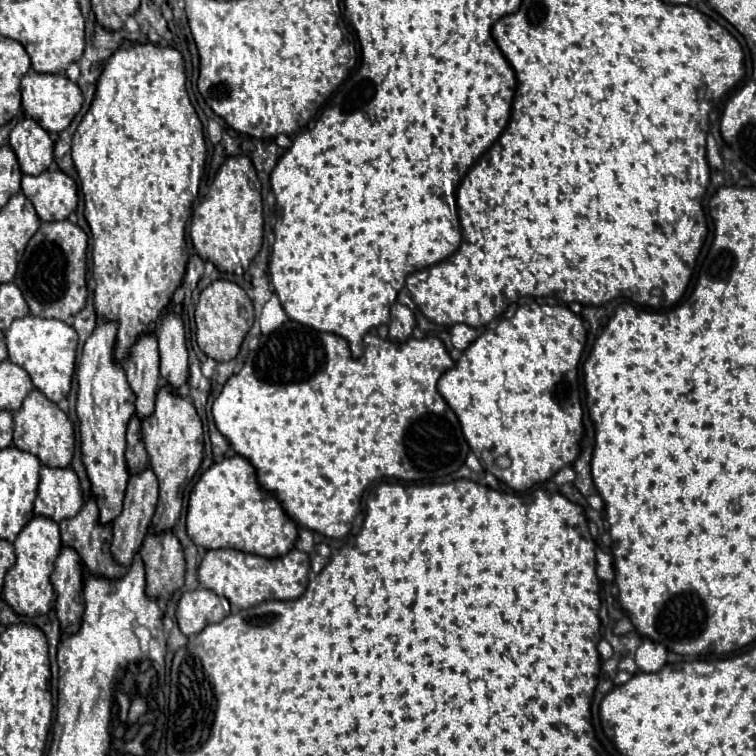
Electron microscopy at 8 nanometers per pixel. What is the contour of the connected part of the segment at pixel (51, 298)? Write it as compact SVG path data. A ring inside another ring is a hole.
M70 220L44 222L30 238L16 272L16 284L30 306L30 314L68 320L78 314L88 298L86 288L86 232Z

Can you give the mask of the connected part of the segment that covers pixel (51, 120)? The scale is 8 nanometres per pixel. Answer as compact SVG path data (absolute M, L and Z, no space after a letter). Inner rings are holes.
M28 72L22 78L22 108L32 116L46 132L62 132L82 108L82 92L76 82L64 74L38 74Z

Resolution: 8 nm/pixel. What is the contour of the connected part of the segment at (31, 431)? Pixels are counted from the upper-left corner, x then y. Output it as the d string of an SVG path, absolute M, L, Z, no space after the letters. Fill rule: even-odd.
M32 390L22 402L20 410L14 412L14 446L40 458L44 466L66 468L74 454L74 426L70 418L50 402L40 390Z

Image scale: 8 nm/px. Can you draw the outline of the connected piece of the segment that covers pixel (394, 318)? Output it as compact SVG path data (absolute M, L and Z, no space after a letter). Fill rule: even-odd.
M398 302L390 308L390 338L396 342L406 342L412 336L412 330L416 326L414 314L408 306L402 306Z

